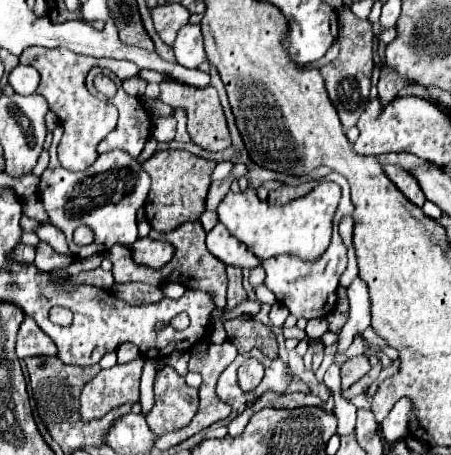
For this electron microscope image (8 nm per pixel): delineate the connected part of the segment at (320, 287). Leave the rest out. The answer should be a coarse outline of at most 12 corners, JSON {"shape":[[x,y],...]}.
{"shape":[[350,185],[334,217],[330,249],[316,263],[298,257],[262,261],[264,285],[294,317],[326,317],[346,269],[342,217],[354,213]]}

